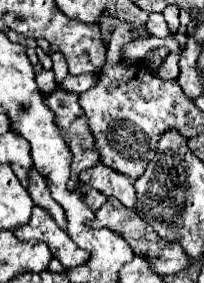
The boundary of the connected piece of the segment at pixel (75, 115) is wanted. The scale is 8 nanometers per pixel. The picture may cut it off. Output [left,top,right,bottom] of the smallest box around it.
[45,92,99,192]

